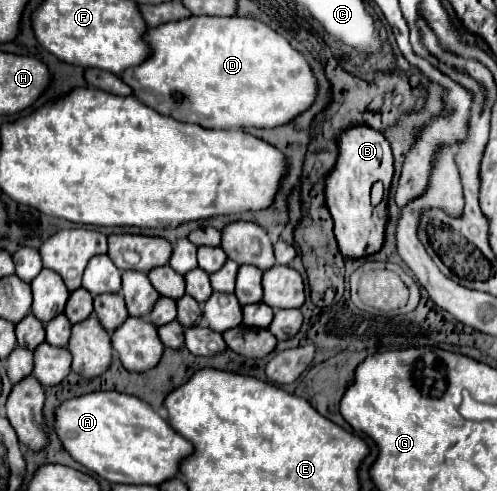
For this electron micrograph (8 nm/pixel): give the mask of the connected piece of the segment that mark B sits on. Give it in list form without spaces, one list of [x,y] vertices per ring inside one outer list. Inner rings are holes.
[[[356,124],[342,130],[336,138],[338,160],[334,168],[326,174],[326,204],[334,220],[334,234],[344,258],[360,258],[374,254],[382,248],[384,242],[384,226],[388,220],[386,204],[374,206],[370,202],[370,188],[376,180],[384,184],[384,190],[390,188],[394,174],[394,160],[390,152],[390,144],[382,132]]]

